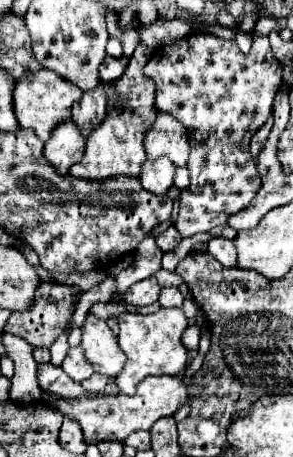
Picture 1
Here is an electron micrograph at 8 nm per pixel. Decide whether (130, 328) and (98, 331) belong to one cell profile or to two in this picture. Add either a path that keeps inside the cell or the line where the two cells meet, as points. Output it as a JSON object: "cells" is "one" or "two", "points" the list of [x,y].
{"cells":"two","points":[[113,379],[121,372],[121,369],[125,366],[126,363],[126,355],[122,352],[122,349],[119,347],[117,338]]}

